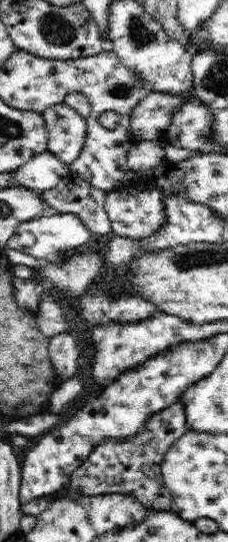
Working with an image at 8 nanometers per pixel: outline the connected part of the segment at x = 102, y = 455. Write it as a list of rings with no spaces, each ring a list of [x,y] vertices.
[[[178,401],[171,403],[170,407],[149,416],[144,430],[126,442],[117,443],[115,439],[105,439],[95,445],[83,466],[71,474],[69,484],[73,491],[86,496],[114,493],[130,495],[138,498],[149,510],[170,511],[173,500],[162,479],[162,465],[165,453],[187,430],[184,404]]]

